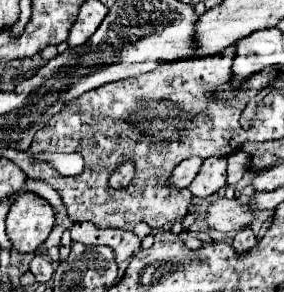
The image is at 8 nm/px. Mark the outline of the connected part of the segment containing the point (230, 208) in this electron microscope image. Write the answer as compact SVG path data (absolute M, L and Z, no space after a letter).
M219 198L213 204L209 204L205 222L213 230L231 232L231 230L249 226L253 222L253 214L251 214L251 208L247 204L241 204L237 198L233 198L233 200Z

